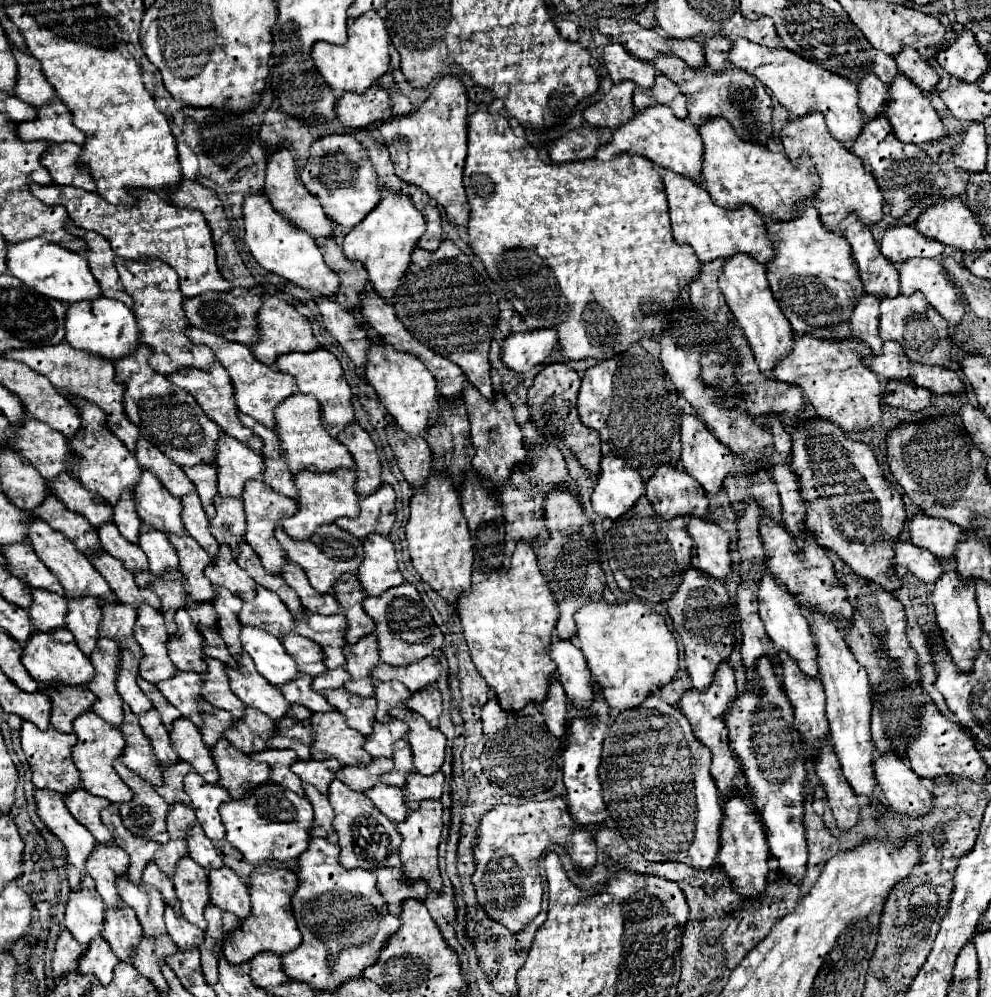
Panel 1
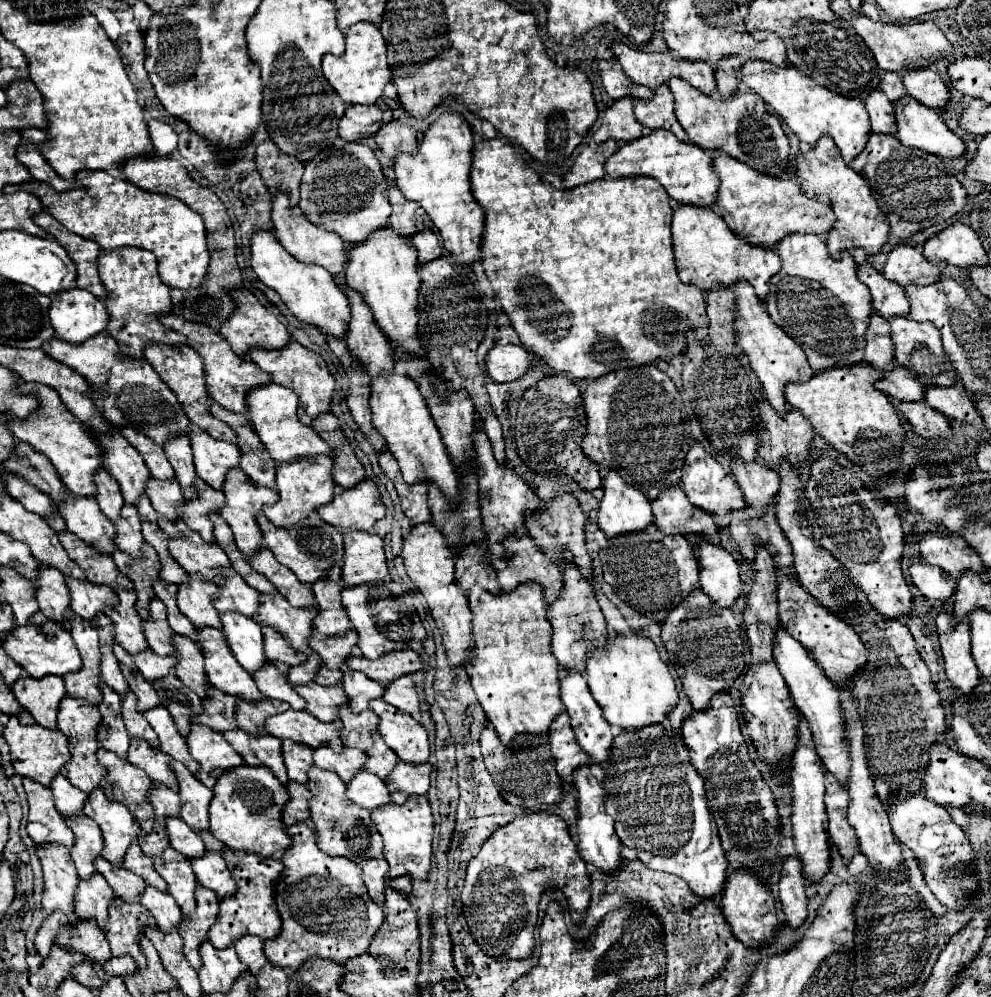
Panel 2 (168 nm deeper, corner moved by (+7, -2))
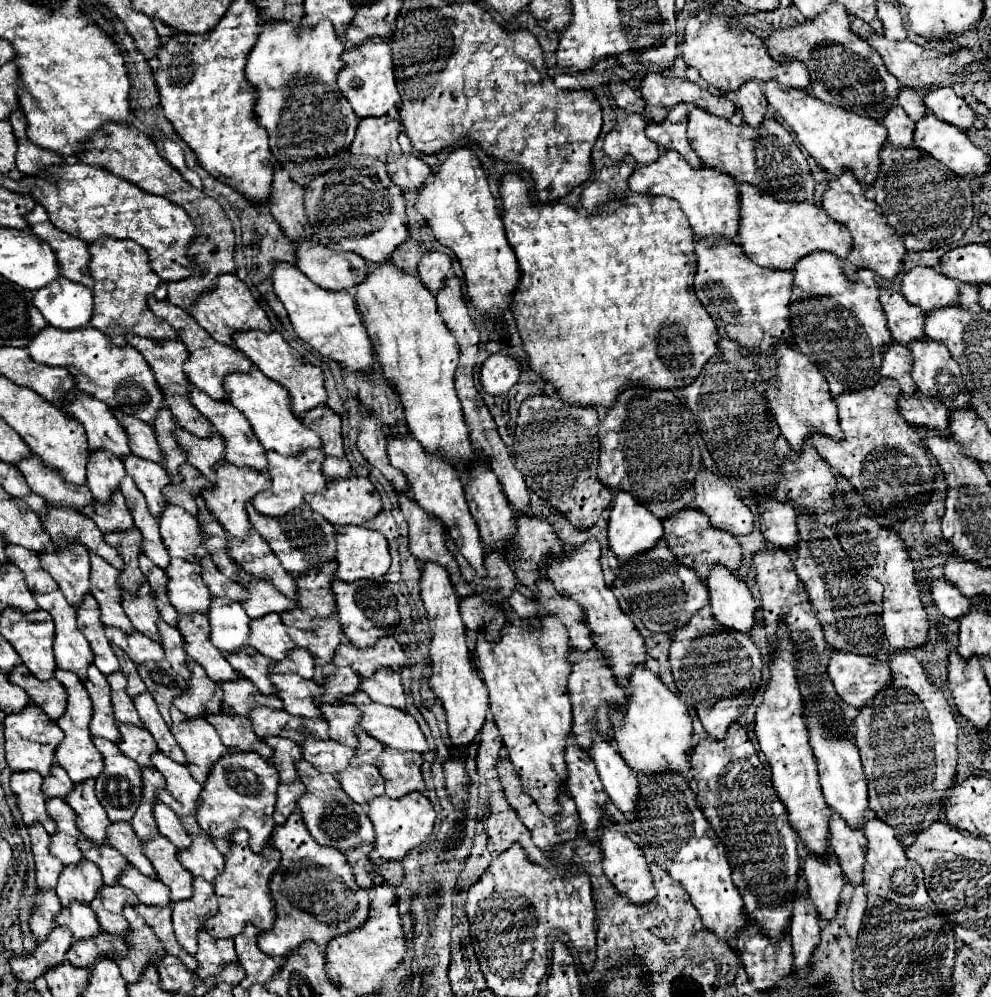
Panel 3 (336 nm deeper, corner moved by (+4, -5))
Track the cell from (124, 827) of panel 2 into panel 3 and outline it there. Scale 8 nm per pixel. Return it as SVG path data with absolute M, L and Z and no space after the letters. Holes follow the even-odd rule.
M93 779L75 783L71 795L67 795L65 801L73 807L75 817L79 819L79 831L83 831L83 835L89 837L91 841L103 845L103 843L107 843L105 831L111 825L111 821L107 819L105 809L97 801L93 787L95 787Z

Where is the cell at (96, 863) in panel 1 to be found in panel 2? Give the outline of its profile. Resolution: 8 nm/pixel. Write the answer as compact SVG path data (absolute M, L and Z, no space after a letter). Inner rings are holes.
M80 818L78 822L68 822L76 836L76 844L70 850L70 856L76 864L76 872L80 880L90 880L94 874L94 860L102 856L104 838L98 824L92 818Z

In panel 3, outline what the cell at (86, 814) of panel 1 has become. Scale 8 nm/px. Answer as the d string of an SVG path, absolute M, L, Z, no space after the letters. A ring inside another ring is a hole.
M55 763L55 767L51 767L51 775L43 779L43 793L47 797L65 797L71 789L73 789L73 781L69 779L67 771L63 771L63 767Z

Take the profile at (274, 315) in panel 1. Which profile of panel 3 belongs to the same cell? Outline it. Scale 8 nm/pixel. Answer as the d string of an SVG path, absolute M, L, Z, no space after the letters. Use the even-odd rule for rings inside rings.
M221 275L217 285L211 287L211 291L207 291L205 295L199 295L199 299L195 299L189 313L195 317L195 321L207 333L211 333L219 343L227 343L227 345L233 343L235 331L249 331L249 329L261 329L265 333L273 331L265 311L259 307L259 303L253 299L249 287L237 275Z

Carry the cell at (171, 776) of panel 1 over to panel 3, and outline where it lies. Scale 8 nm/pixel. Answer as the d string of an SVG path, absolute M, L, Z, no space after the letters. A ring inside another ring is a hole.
M117 723L117 729L121 735L117 745L123 751L123 755L137 761L139 765L151 765L151 755L157 751L153 735L147 729L137 727L133 723L129 723L129 725Z

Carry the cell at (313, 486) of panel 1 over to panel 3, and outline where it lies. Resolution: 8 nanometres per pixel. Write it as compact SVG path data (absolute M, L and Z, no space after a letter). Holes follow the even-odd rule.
M309 449L303 451L299 455L279 455L275 451L267 451L267 473L271 477L271 489L261 491L261 495L253 497L253 507L269 517L281 517L287 511L293 511L297 507L301 507L305 495L311 493L321 493L325 491L325 477L321 473L321 463L323 463L325 455L321 449Z

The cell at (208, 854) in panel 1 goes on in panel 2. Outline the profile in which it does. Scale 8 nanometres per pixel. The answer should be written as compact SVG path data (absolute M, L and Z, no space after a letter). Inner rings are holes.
M168 818L166 830L170 836L170 844L176 852L180 852L186 858L204 856L206 848L204 848L204 842L200 840L200 834L194 832L192 828L188 828L188 824L184 824L184 820Z

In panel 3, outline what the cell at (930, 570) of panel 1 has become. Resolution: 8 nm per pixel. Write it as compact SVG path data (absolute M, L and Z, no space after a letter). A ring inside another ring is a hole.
M945 579L933 581L931 593L937 609L949 619L961 619L967 611L971 611L971 599L961 595L961 591Z

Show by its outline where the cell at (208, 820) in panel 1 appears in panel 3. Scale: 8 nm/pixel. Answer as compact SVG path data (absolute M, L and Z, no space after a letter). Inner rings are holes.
M157 751L151 761L153 767L157 767L165 777L165 787L157 793L157 799L171 807L177 815L193 815L201 785L189 775L185 765L167 759L161 751Z

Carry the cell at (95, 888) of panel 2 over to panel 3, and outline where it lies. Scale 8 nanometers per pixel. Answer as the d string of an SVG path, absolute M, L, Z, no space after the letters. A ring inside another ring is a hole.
M83 859L79 867L63 867L63 875L59 875L59 883L55 887L55 893L63 907L71 903L71 899L81 903L91 903L103 885L101 871L95 863Z

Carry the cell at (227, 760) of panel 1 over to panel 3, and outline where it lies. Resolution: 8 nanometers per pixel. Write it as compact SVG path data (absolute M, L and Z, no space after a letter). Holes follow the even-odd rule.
M171 707L171 733L185 753L187 769L201 785L207 781L209 769L227 751L217 731L203 717L187 717L177 707Z

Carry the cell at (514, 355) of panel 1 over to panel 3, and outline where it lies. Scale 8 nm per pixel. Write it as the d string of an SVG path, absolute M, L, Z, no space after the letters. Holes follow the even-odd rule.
M501 353L489 355L481 365L479 381L483 391L489 395L507 393L519 381L519 367L511 357L505 357Z

